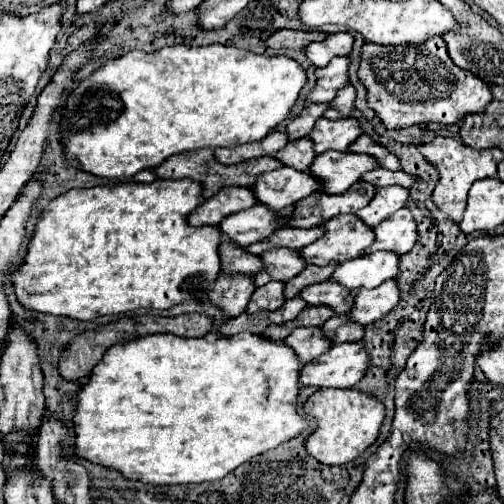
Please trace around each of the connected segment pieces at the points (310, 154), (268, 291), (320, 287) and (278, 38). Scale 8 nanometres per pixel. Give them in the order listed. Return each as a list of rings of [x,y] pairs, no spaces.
[[[298,138],[298,140],[286,144],[286,148],[282,148],[276,156],[286,166],[292,166],[292,168],[298,168],[298,170],[306,172],[306,168],[310,168],[314,158],[316,158],[314,142],[310,138]]]
[[[268,282],[266,286],[262,286],[262,288],[256,292],[256,296],[266,296],[266,298],[270,300],[268,310],[276,310],[276,308],[280,308],[280,306],[286,302],[286,298],[284,298],[284,288],[286,288],[284,282]]]
[[[334,280],[318,282],[318,284],[304,288],[300,292],[300,298],[306,300],[310,306],[320,306],[320,304],[330,306],[330,308],[334,308],[336,314],[350,312],[352,306],[354,306],[352,292],[348,288],[344,288],[342,284],[334,282]]]
[[[276,30],[268,40],[266,44],[270,48],[294,48],[294,50],[302,50],[306,48],[310,42],[316,42],[316,40],[324,40],[328,34],[324,32],[318,32],[318,30]]]

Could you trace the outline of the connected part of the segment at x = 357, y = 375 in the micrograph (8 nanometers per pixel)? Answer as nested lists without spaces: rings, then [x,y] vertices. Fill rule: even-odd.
[[[362,340],[334,344],[330,352],[302,366],[300,384],[316,388],[354,388],[368,372],[370,356]]]

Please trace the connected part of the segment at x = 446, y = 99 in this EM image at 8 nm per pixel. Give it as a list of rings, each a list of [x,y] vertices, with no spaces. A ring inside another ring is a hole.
[[[440,36],[418,44],[418,48],[414,48],[414,44],[402,44],[398,48],[364,44],[358,76],[368,90],[370,108],[382,118],[386,128],[410,128],[420,122],[456,124],[468,114],[484,112],[494,100],[486,82],[472,72],[462,72],[462,68],[450,60],[446,42]]]

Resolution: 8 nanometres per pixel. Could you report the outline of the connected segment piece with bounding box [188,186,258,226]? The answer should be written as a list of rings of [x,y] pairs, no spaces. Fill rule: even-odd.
[[[226,186],[216,196],[204,200],[194,214],[188,216],[188,224],[204,226],[204,224],[220,224],[226,216],[234,212],[242,212],[250,206],[256,206],[258,200],[250,188],[244,186]]]

